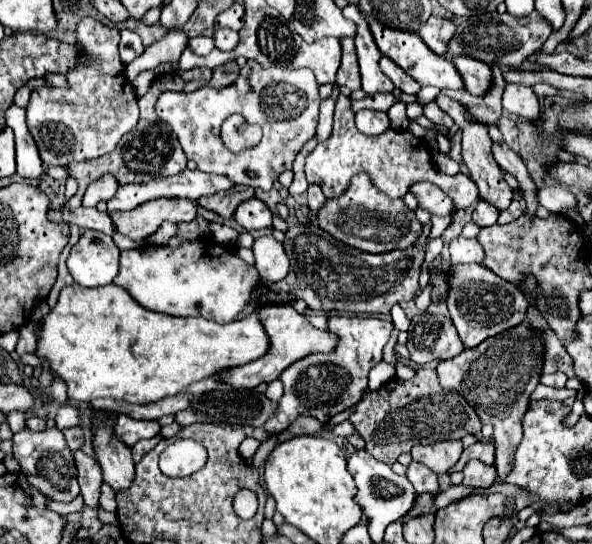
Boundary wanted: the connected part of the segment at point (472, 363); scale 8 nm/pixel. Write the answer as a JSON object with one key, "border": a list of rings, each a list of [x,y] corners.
{"border":[[[524,321],[510,331],[482,341],[478,347],[466,349],[448,361],[440,361],[436,367],[442,389],[458,391],[476,409],[482,423],[494,425],[494,465],[502,483],[514,469],[514,453],[522,439],[522,417],[528,409],[528,397],[540,381],[542,355],[544,349],[540,345],[540,337],[536,337]]]}

